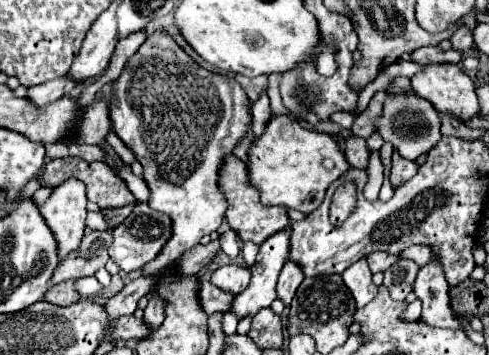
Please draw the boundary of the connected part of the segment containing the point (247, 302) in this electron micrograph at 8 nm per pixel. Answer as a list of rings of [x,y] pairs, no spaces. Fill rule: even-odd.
[[[291,226],[273,234],[259,246],[257,260],[251,266],[251,282],[233,302],[233,312],[239,318],[257,314],[259,308],[271,306],[277,298],[277,276],[289,258],[289,240]]]

